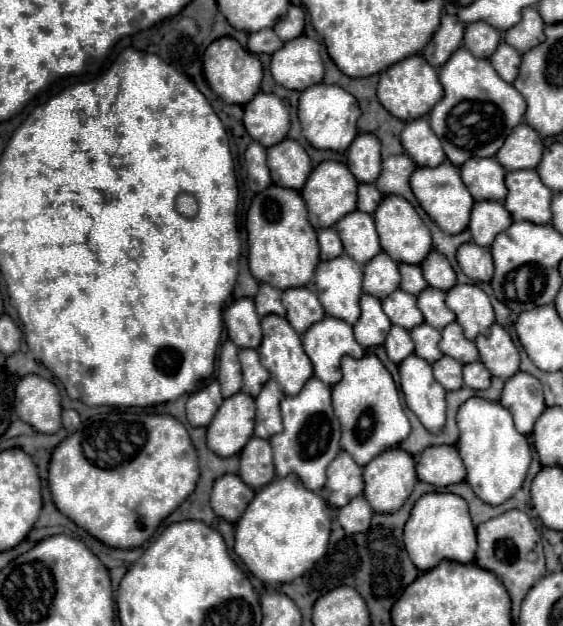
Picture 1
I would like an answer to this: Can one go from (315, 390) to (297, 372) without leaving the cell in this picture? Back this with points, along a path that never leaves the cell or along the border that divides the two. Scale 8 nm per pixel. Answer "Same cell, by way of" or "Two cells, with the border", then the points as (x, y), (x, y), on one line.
Two cells, with the border (284, 395), (294, 396), (299, 394), (299, 392), (301, 392), (302, 390), (302, 387), (305, 386), (305, 384), (314, 375)

